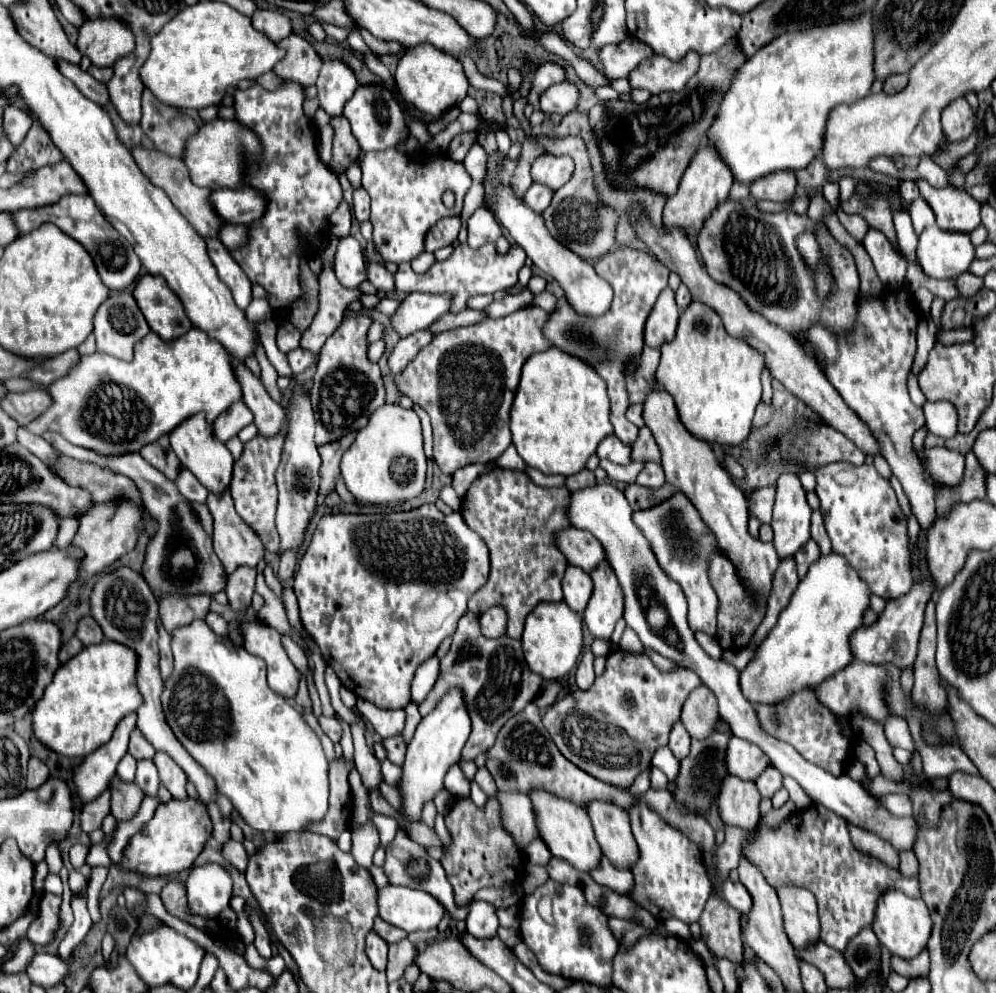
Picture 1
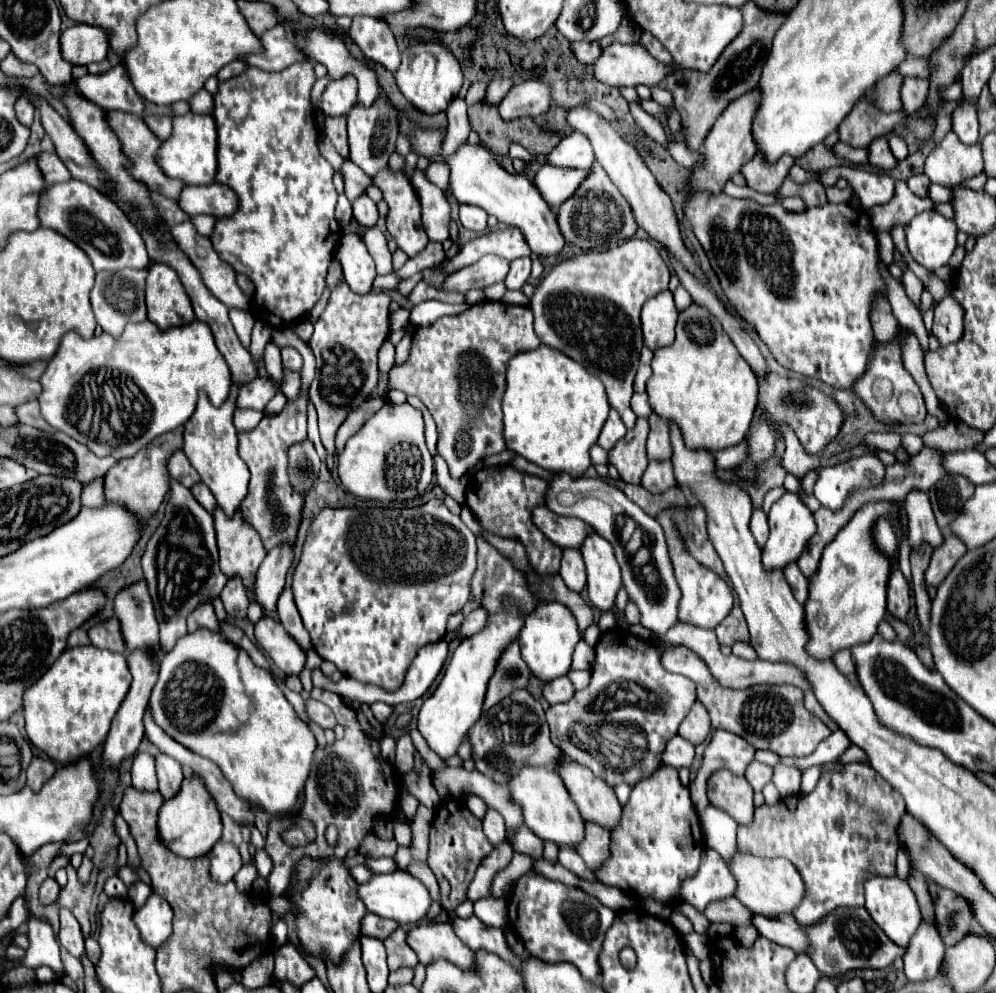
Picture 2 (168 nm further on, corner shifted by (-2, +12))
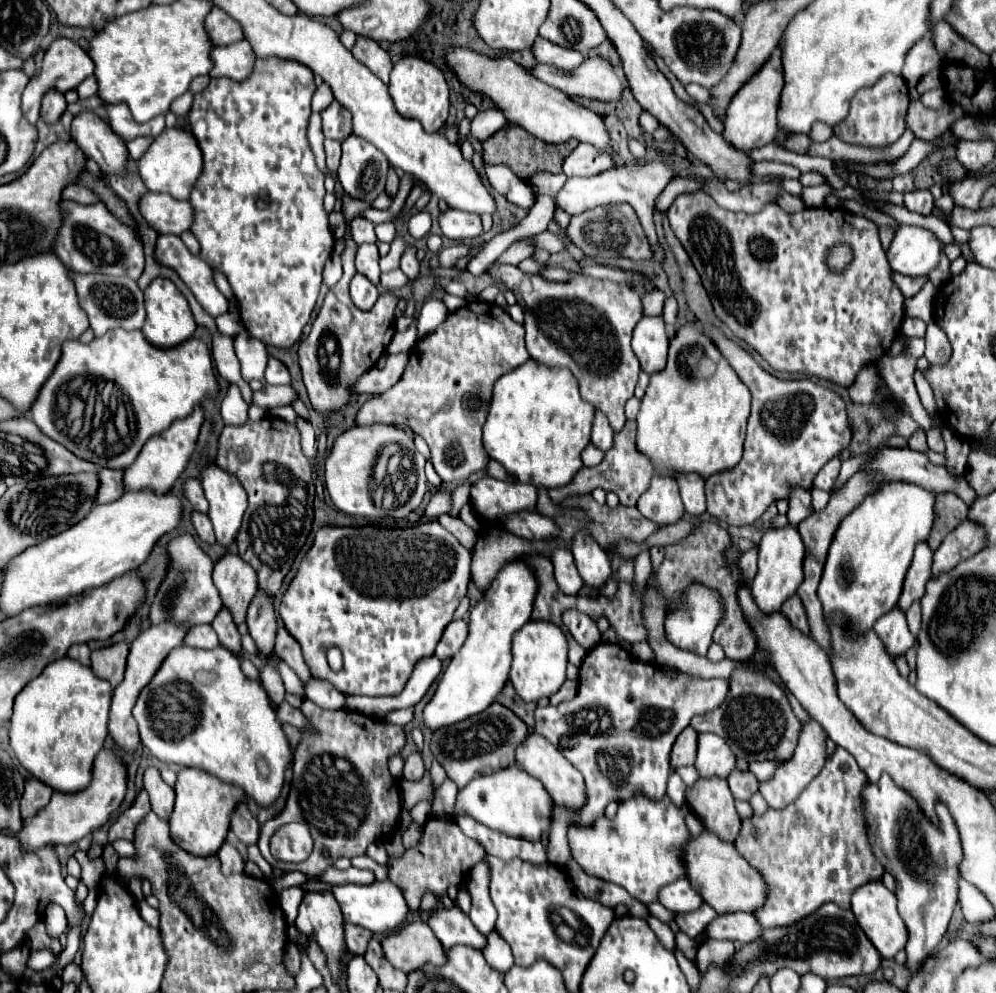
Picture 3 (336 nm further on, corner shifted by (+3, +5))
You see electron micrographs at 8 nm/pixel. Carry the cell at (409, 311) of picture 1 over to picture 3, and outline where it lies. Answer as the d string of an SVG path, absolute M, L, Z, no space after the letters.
M493 263L485 271L493 283L505 285L513 295L517 297L517 303L521 303L525 311L525 343L529 355L539 361L547 363L551 367L567 367L579 381L581 397L595 405L595 409L603 411L609 417L609 423L613 431L623 429L625 425L625 401L633 397L633 389L639 375L639 361L631 349L631 333L637 321L643 317L643 293L647 293L645 285L641 281L625 281L615 283L609 279L593 279L583 273L573 273L571 281L557 283L547 281L541 275L527 275L519 271L515 265L505 263Z

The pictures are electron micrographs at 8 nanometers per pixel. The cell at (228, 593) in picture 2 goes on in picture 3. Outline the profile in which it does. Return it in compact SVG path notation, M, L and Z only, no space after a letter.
M223 607L217 613L217 617L213 621L213 629L217 631L219 641L225 645L225 649L235 651L235 653L241 651L241 635L239 635L237 623L233 621L233 615L231 615L231 611L227 607Z

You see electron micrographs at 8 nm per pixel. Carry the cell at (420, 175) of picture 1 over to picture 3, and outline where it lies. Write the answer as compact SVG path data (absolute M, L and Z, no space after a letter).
M407 245L403 257L401 257L401 271L413 281L417 275L419 275L419 259L417 259L417 249L413 245Z

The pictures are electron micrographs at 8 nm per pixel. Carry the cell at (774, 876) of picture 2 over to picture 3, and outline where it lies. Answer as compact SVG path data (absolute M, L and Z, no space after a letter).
M705 831L699 839L691 839L685 849L685 861L691 883L701 889L705 903L709 903L721 915L737 911L755 913L765 905L769 887L763 881L763 875L757 869L753 869L741 855L737 855L733 843L721 841L719 837L715 837L715 833Z

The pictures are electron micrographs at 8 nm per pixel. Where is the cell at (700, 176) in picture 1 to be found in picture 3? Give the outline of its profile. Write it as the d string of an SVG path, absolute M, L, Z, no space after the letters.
M777 49L771 55L771 61L767 61L767 65L763 65L763 69L759 69L759 73L751 77L751 81L743 85L743 89L739 89L739 93L731 99L731 105L727 107L723 117L725 123L723 139L731 143L735 149L745 153L761 149L763 145L771 143L777 133L777 103L779 103L781 87L783 87L783 69L781 69L779 49Z

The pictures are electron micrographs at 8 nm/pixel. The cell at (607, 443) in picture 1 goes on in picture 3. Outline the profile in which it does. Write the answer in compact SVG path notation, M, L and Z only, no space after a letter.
M595 413L595 421L593 421L593 433L591 433L591 443L601 449L603 453L607 453L613 445L613 429L607 421L607 417L603 413Z

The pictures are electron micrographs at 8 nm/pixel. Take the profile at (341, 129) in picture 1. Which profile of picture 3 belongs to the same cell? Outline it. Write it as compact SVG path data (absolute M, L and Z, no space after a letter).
M325 139L325 153L327 153L327 167L331 171L337 171L339 167L339 157L341 157L341 143Z

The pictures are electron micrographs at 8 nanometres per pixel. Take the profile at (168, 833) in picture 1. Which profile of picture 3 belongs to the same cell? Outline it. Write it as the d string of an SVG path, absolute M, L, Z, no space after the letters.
M181 769L177 775L175 793L177 793L177 801L169 817L171 839L195 857L215 855L229 831L231 809L245 799L243 791L219 781L217 777L211 777L209 773L203 773L201 769Z

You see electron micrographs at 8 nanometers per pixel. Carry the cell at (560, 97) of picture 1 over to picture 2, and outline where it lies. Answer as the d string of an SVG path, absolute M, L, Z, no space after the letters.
M526 80L510 88L510 92L498 104L498 114L504 120L516 120L522 116L536 118L550 108L550 86L540 80Z

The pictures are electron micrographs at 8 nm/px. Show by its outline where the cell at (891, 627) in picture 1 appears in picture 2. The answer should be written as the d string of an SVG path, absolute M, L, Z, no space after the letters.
M946 532L942 546L936 548L932 554L930 568L926 570L926 584L938 586L948 576L948 572L958 562L958 558L962 558L966 554L966 550L968 548L964 546L964 542L956 534Z

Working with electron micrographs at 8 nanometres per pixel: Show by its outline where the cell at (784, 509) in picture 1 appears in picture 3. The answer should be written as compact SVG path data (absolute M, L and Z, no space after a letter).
M787 523L785 527L773 527L765 531L761 543L759 543L759 571L753 579L751 591L755 597L755 603L761 611L771 613L781 609L781 603L795 595L797 587L803 581L803 559L805 559L805 543L799 537L799 531L795 525Z

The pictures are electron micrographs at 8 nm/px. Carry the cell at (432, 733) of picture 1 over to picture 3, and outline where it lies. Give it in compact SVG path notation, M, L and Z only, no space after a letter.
M519 561L507 563L497 573L483 599L471 609L469 637L465 645L453 655L437 685L433 699L423 711L423 721L427 729L437 731L441 727L455 725L471 715L481 713L495 701L497 693L503 689L509 677L513 635L529 621L533 597L535 577L531 577L531 573L527 573L527 569L519 565Z

